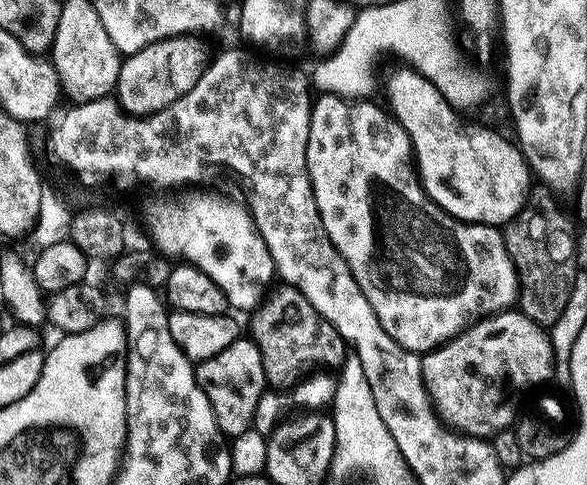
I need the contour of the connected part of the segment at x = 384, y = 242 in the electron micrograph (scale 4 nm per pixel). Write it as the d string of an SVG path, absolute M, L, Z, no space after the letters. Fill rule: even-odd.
M321 94L313 103L311 120L309 121L309 139L307 140L307 172L313 185L315 204L319 208L319 216L323 228L327 232L329 242L343 256L343 260L351 268L359 288L363 288L363 296L367 296L367 304L379 316L379 324L383 324L383 332L391 336L403 348L412 350L418 356L424 356L442 343L460 334L466 326L508 310L517 301L517 273L509 253L505 247L505 235L496 226L483 226L480 222L458 222L452 216L429 201L421 186L420 177L413 161L413 147L409 144L407 132L384 109L381 110L370 100L350 100L340 98L337 94Z

